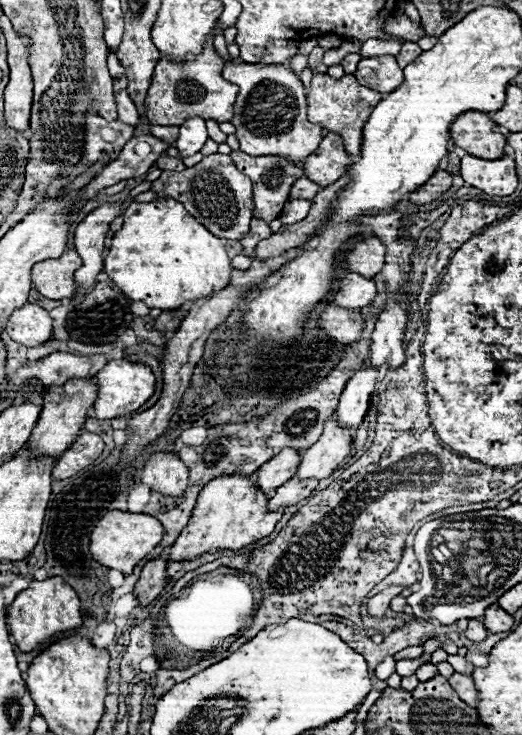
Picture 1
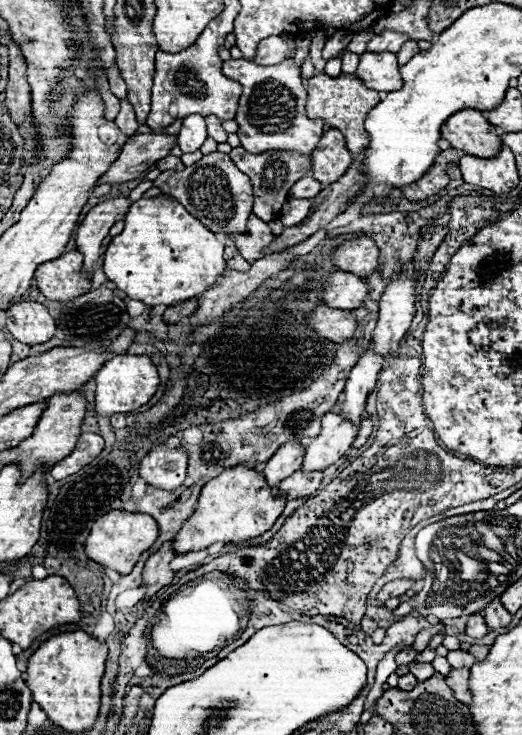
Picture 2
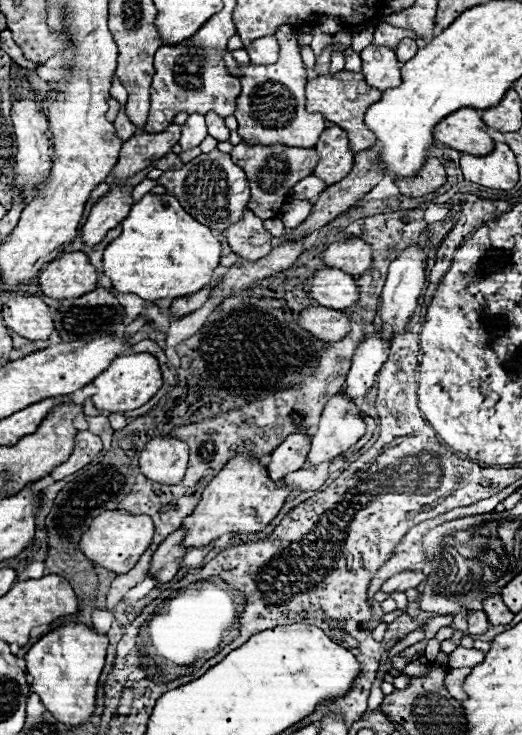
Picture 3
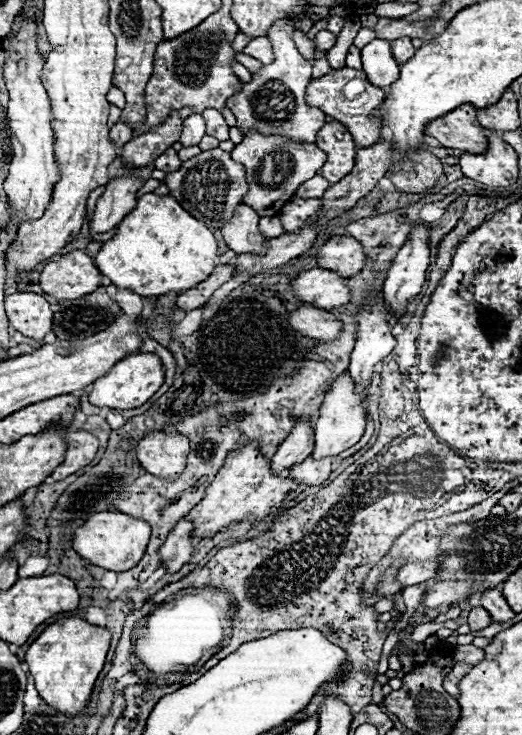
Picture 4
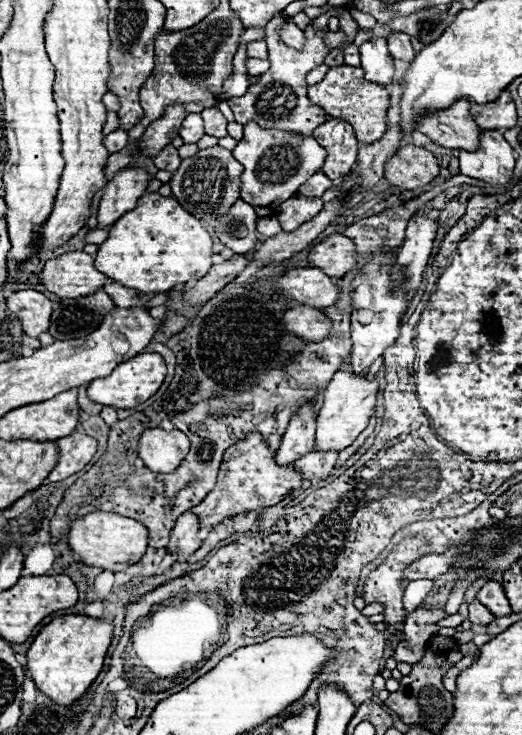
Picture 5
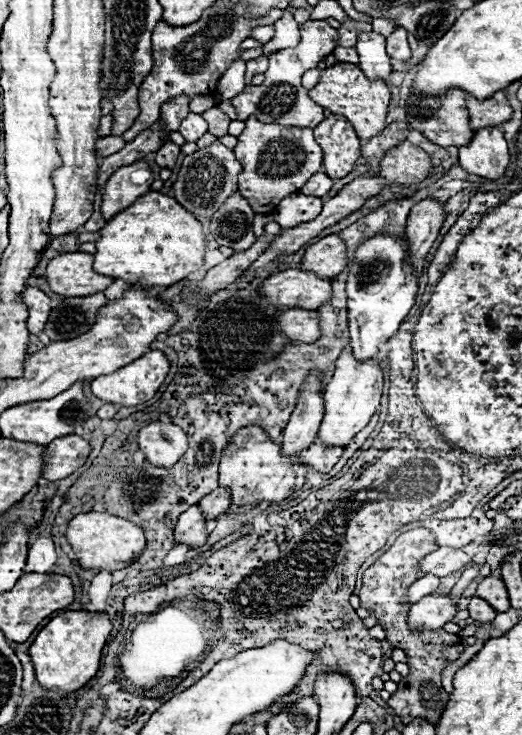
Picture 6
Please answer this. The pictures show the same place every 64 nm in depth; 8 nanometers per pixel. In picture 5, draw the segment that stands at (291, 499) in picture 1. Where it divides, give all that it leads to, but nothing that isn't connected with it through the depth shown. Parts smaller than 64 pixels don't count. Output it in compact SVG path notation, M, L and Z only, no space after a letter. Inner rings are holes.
M318 452L316 458L320 460L296 460L292 466L302 472L304 478L308 476L316 476L316 478L328 478L334 464L336 464L336 458L338 458L338 452Z

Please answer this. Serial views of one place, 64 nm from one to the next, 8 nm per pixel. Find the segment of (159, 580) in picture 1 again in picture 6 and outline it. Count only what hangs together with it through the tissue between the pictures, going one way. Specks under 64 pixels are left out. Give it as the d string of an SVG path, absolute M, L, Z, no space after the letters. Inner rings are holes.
M192 506L186 512L182 512L178 518L178 524L174 528L176 544L186 544L188 548L202 546L206 542L204 524L206 524L206 520L198 506Z

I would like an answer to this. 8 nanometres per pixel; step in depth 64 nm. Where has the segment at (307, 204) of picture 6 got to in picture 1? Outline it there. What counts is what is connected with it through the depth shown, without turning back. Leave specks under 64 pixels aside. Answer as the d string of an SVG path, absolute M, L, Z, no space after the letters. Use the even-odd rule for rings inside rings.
M290 198L280 214L280 220L282 220L282 224L300 222L308 216L308 210L310 210L310 200L292 200Z

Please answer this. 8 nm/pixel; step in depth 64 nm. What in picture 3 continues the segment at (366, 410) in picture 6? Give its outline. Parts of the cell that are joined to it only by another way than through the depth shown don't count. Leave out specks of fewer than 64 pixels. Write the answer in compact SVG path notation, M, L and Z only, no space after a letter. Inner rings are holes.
M344 390L324 406L318 432L312 436L310 452L306 456L308 464L332 462L336 456L346 452L352 444L360 440L366 426L358 408L350 402Z

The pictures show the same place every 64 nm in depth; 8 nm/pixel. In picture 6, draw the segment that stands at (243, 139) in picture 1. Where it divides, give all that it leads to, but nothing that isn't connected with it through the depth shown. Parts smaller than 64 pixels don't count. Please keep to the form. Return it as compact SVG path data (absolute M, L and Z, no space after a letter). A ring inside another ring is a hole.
M308 20L300 26L300 44L296 48L282 48L270 54L270 66L264 72L264 82L260 86L246 86L242 94L232 98L238 120L246 122L248 116L256 116L264 124L280 124L294 128L316 128L326 114L324 108L308 98L308 90L302 86L300 78L306 70L316 68L320 60L324 60L332 48L336 48L336 28L330 28L324 20Z

